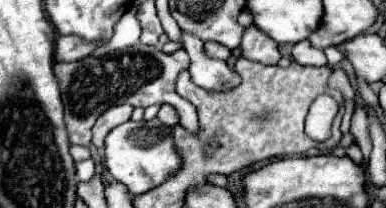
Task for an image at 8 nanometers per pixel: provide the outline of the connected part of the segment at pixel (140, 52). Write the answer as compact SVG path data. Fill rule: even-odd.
M134 45L122 51L112 51L100 59L86 57L74 63L56 63L54 75L58 79L64 103L64 123L72 145L90 145L92 139L92 125L96 123L98 115L108 109L110 105L130 103L132 107L148 107L152 103L170 103L176 107L182 121L186 121L186 131L198 135L198 115L190 101L182 99L176 89L174 81L182 69L188 69L190 57L184 49L178 49L172 55L162 53L158 47L150 45Z

